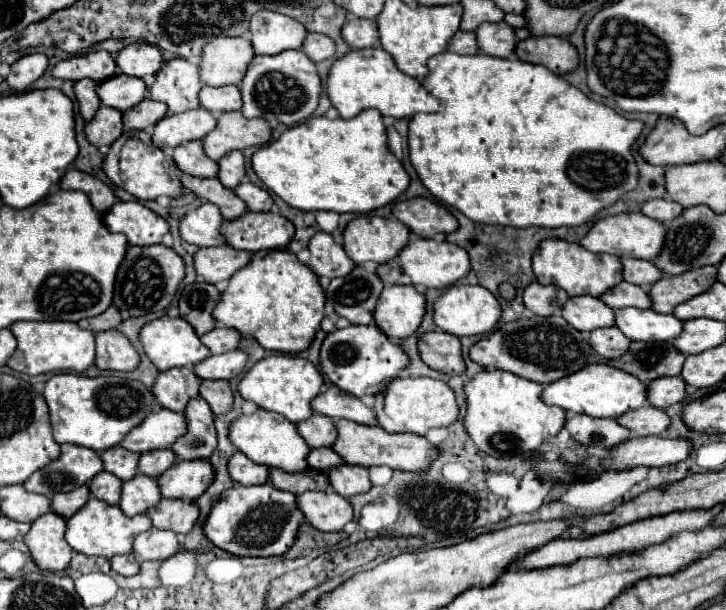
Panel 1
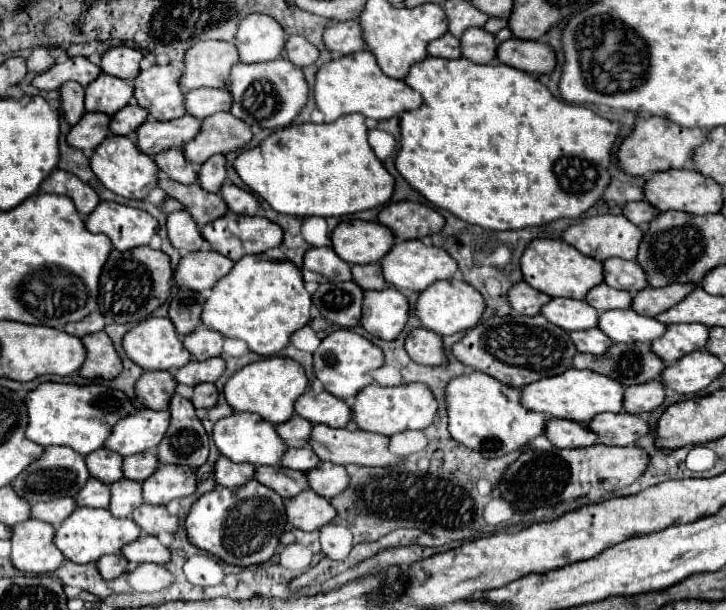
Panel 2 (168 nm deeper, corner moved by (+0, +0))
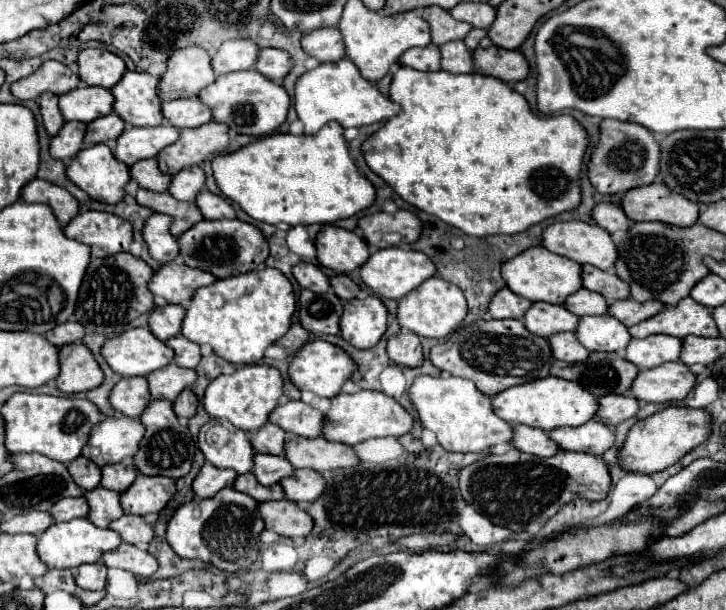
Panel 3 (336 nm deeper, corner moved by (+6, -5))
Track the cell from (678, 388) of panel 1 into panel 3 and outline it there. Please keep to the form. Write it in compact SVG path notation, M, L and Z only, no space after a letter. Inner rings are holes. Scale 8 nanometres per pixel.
M608 394L608 396L598 398L598 402L600 402L600 410L598 410L596 418L600 422L604 422L606 426L616 426L616 424L632 418L640 410L638 400L632 396Z

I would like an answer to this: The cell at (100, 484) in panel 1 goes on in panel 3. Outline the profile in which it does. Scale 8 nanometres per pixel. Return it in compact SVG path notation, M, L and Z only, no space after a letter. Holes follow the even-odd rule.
M60 498L50 510L56 522L68 522L72 518L82 518L88 514L88 504L84 498Z

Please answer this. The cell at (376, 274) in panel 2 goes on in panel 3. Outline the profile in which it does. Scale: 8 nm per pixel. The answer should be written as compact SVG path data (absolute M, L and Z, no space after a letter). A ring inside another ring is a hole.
M344 274L332 276L332 278L330 278L330 286L332 286L334 294L336 294L340 300L344 300L344 302L360 296L360 288L358 288L348 276L344 276Z

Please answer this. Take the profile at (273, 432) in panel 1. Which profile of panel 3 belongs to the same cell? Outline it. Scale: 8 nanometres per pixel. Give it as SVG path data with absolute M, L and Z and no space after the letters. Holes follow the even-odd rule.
M210 420L200 428L198 448L202 450L206 462L218 468L232 468L238 474L252 470L254 450L250 446L248 434L226 420Z

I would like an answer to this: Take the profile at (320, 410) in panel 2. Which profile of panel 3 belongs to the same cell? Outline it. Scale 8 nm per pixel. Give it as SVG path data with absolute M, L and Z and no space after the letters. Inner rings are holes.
M290 400L284 406L278 406L270 414L270 422L280 426L284 432L304 436L304 438L316 438L322 434L322 420L324 414L320 410L314 410L306 406L302 400Z

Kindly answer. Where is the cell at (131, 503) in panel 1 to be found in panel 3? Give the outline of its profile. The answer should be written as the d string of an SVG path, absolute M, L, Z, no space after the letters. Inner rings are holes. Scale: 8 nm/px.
M96 486L94 490L84 494L86 502L88 502L88 520L94 526L100 528L108 528L108 524L116 518L120 518L124 514L122 506L120 506L120 494L114 490L106 490L102 486Z

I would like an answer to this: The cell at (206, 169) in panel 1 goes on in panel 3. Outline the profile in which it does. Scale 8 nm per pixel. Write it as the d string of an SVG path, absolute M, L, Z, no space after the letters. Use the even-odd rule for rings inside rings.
M154 158L140 160L130 168L130 178L144 190L152 192L166 192L170 184L170 176L158 170L158 164Z

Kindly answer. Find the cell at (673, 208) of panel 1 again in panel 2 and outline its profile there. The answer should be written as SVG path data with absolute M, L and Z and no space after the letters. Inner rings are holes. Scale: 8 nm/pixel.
M634 201L634 203L626 203L624 211L622 211L634 225L638 227L648 227L648 223L660 215L658 209L654 209L654 205L650 205L648 201Z

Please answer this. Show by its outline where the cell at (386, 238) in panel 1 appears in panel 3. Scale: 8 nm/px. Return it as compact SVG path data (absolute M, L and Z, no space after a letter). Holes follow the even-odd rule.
M322 226L314 246L318 264L338 274L350 274L370 256L368 244L358 234L338 226Z

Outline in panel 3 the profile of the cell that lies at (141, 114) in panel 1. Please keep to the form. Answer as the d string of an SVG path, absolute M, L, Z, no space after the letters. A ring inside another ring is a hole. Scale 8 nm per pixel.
M108 114L102 118L92 120L86 126L86 136L84 144L102 144L102 142L114 142L124 130L124 122L118 114Z

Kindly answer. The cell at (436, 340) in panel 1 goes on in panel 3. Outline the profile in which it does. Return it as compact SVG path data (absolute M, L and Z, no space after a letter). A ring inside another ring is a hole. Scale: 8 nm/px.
M400 332L388 340L386 346L388 358L398 366L416 368L422 364L422 344L420 338L412 332Z

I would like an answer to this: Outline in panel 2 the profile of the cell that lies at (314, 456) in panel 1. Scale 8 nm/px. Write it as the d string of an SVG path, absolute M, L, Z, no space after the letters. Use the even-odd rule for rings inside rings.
M302 447L302 449L288 449L280 465L288 469L298 469L298 471L310 471L318 463L320 463L318 455L312 453L310 447Z

